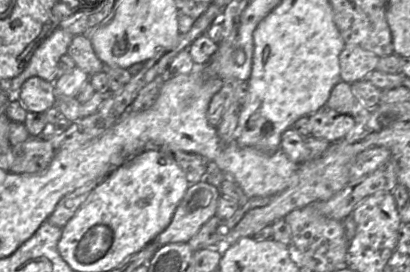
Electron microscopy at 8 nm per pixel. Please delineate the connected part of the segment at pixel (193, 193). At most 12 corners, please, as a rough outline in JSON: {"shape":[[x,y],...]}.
{"shape":[[189,186],[170,224],[152,241],[187,243],[216,214],[220,190]]}

